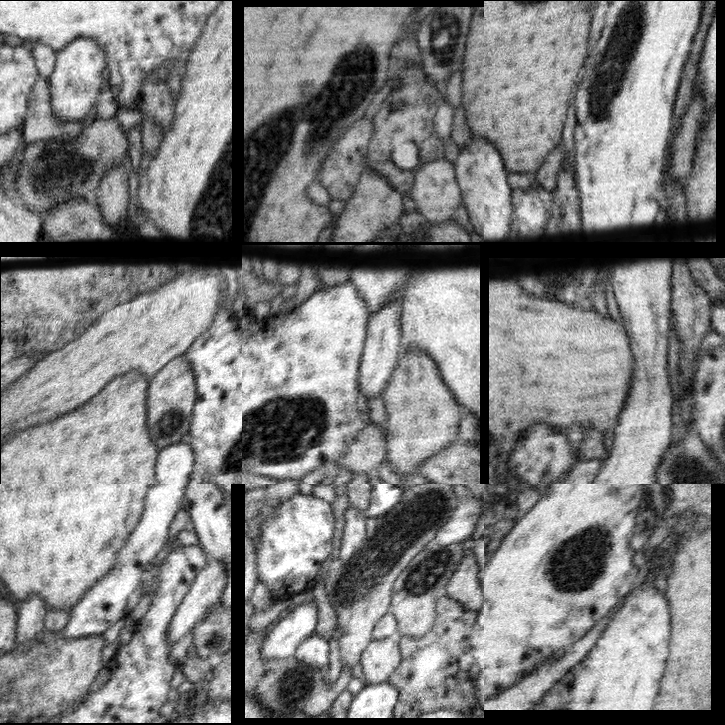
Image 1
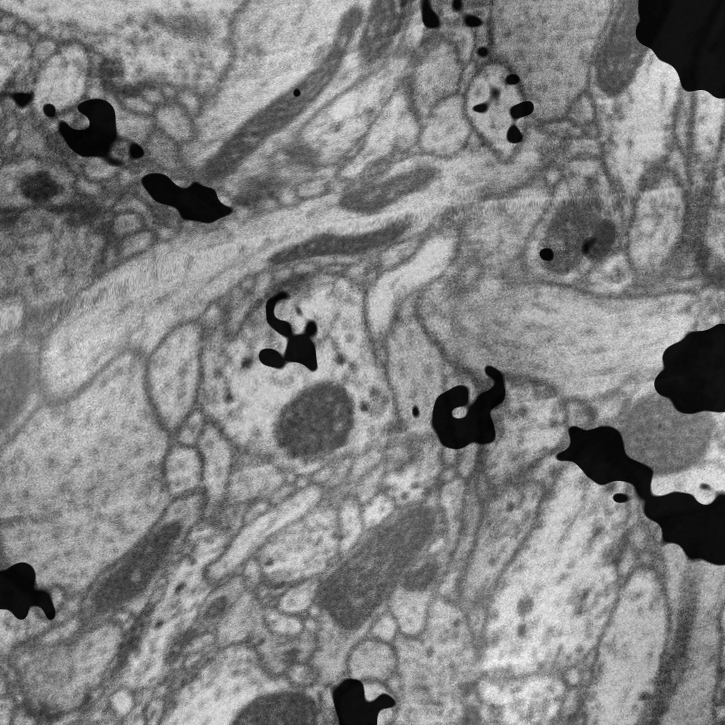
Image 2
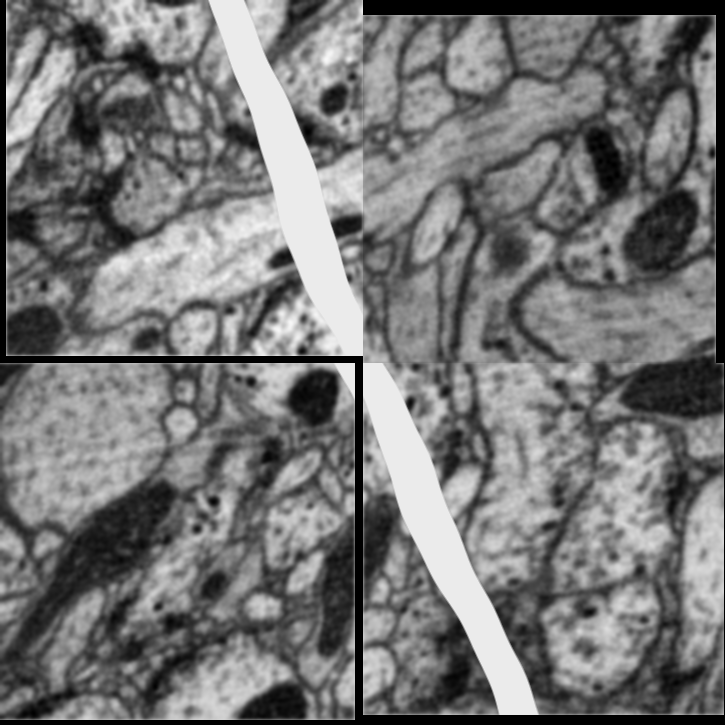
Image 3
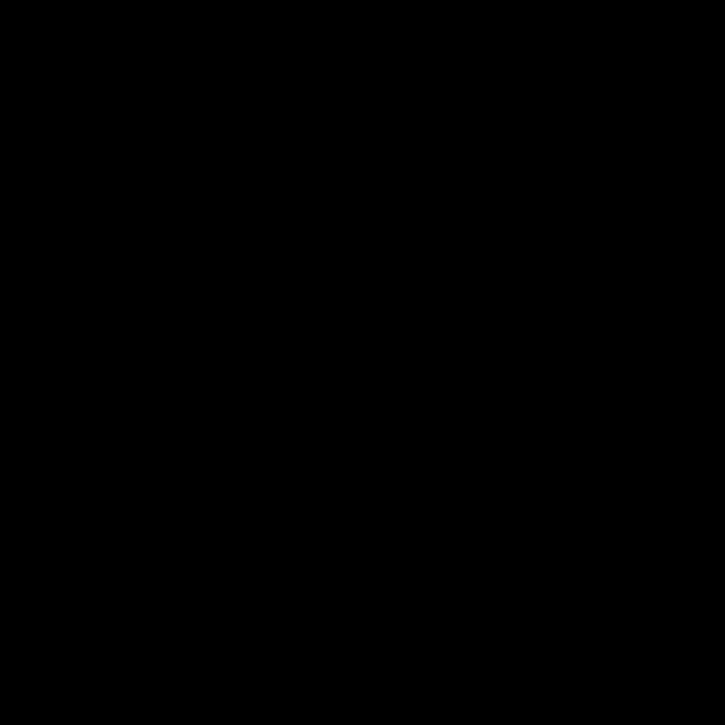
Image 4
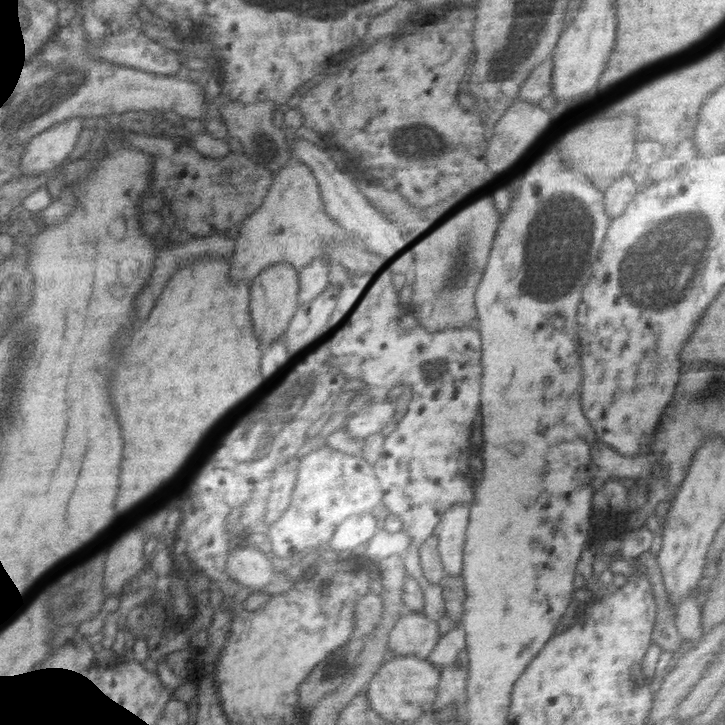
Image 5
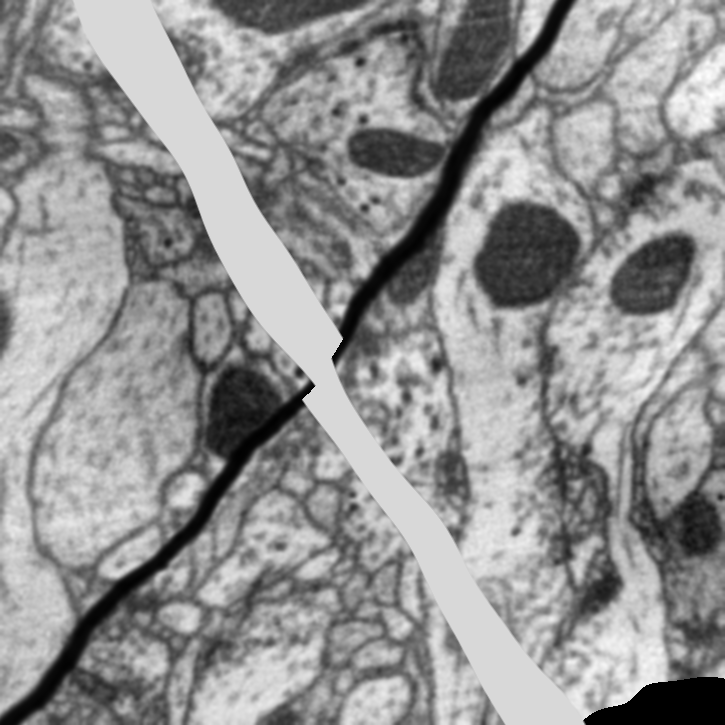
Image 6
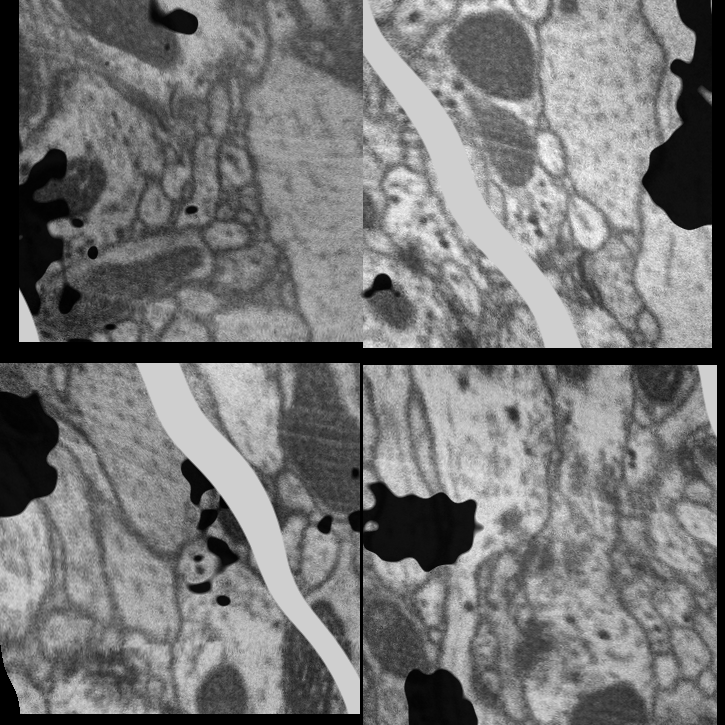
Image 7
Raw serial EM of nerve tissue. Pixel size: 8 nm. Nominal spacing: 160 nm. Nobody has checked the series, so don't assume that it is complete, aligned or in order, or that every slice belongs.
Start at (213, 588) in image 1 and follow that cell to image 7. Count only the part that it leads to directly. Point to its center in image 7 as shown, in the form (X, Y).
(705, 526)

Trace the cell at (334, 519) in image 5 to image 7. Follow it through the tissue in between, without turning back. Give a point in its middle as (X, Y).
(414, 220)

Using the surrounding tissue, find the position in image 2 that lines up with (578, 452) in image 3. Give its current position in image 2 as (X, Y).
(540, 502)

